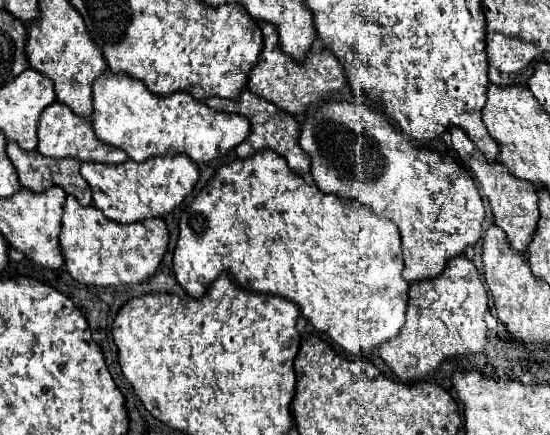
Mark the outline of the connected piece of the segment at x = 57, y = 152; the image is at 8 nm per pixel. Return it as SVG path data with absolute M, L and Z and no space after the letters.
M60 102L50 104L42 116L40 116L40 124L38 124L38 152L42 156L48 158L74 158L80 162L100 162L100 164L122 164L128 160L128 154L106 146L104 142L100 142L92 130L92 124L88 118L76 116L70 108L66 108Z

